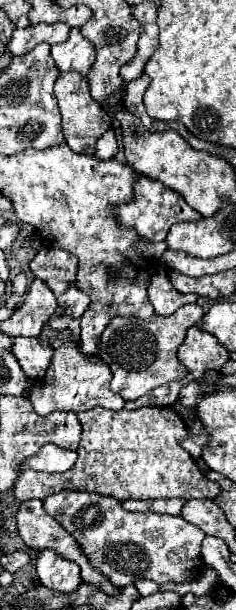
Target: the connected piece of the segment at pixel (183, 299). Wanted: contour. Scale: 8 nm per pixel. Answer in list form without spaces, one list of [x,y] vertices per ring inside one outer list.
[[[157,269],[157,273],[151,279],[151,285],[147,289],[149,301],[153,303],[155,311],[159,315],[171,315],[175,313],[179,307],[187,305],[187,303],[195,303],[199,297],[193,293],[179,293],[167,279],[165,269]]]

